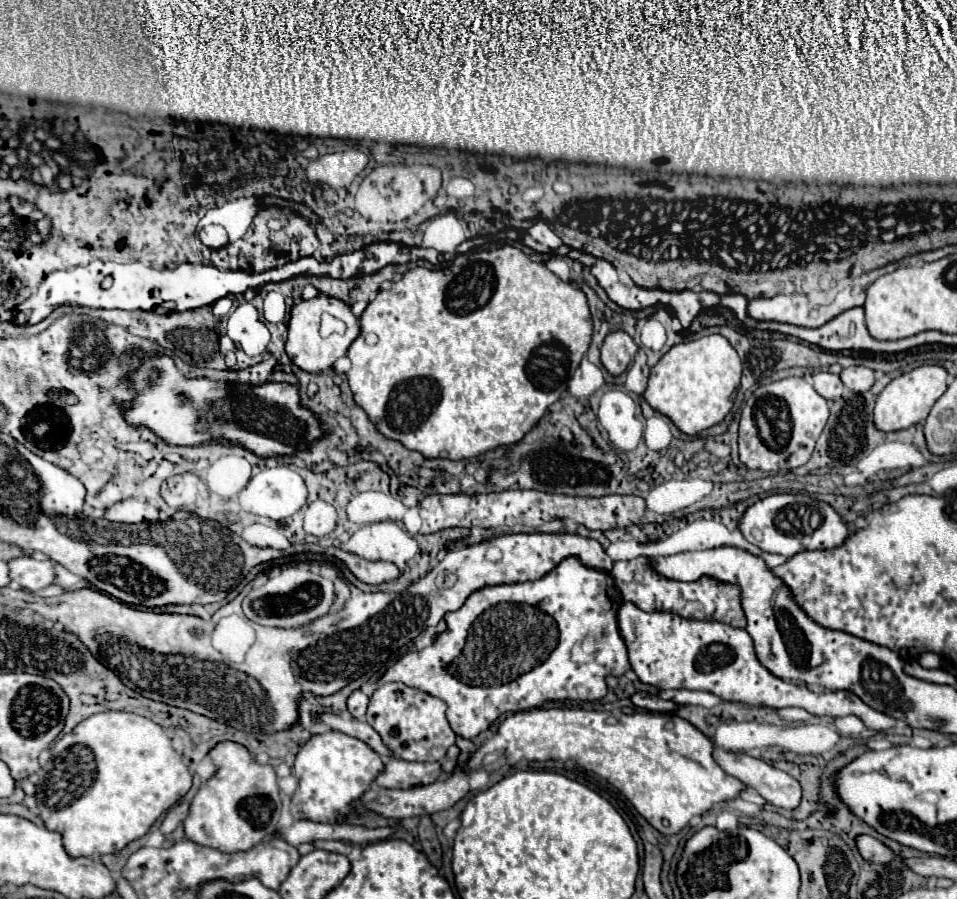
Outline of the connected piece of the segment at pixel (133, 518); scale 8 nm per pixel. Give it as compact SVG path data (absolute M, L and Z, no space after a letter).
M123 500L113 504L107 512L105 518L111 522L127 522L127 524L137 524L137 522L157 522L159 512L147 502L139 500Z

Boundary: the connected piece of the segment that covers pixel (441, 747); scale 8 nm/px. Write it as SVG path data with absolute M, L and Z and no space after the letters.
M399 682L381 684L371 696L367 722L383 738L383 742L393 750L395 756L403 760L417 762L437 762L445 756L447 748L455 744L455 732L445 718L447 704L427 692L409 688Z

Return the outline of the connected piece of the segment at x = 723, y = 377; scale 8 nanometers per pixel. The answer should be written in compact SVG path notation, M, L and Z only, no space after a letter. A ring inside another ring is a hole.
M709 334L671 346L671 350L651 368L643 396L651 408L671 418L681 432L693 436L715 426L729 414L733 406L731 396L737 390L739 380L741 360L735 348L725 336Z

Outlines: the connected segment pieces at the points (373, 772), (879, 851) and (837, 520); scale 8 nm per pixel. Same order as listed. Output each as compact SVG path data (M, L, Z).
M335 730L311 736L301 746L291 768L291 772L299 778L299 788L291 798L291 816L295 820L307 818L313 822L335 824L337 820L351 814L353 802L365 794L383 768L385 764L381 762L379 754L353 736Z
M859 834L855 838L855 846L857 846L859 854L867 862L873 862L873 864L889 864L891 860L895 860L895 852L889 846L885 846L883 842L879 842L877 838L873 838L873 836Z
M771 494L757 500L739 518L739 532L757 548L787 558L803 550L837 548L849 536L841 516L829 504L813 500L807 494Z

